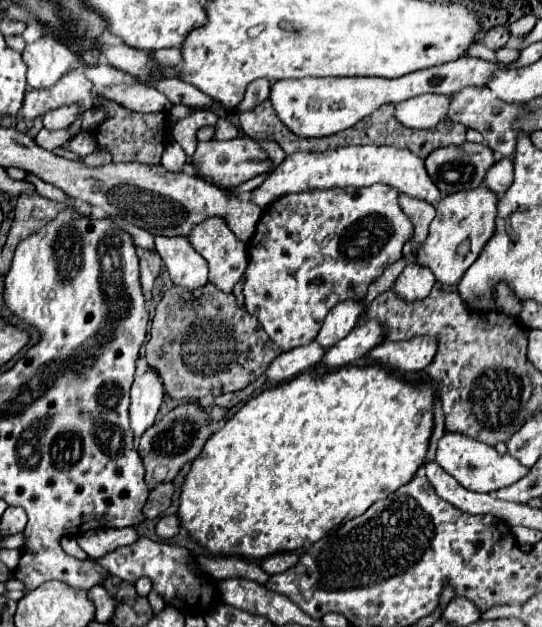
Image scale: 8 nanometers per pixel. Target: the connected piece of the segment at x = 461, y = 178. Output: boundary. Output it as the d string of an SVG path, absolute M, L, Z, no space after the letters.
M462 143L442 147L426 157L428 175L444 193L474 189L482 183L494 153L484 143Z

